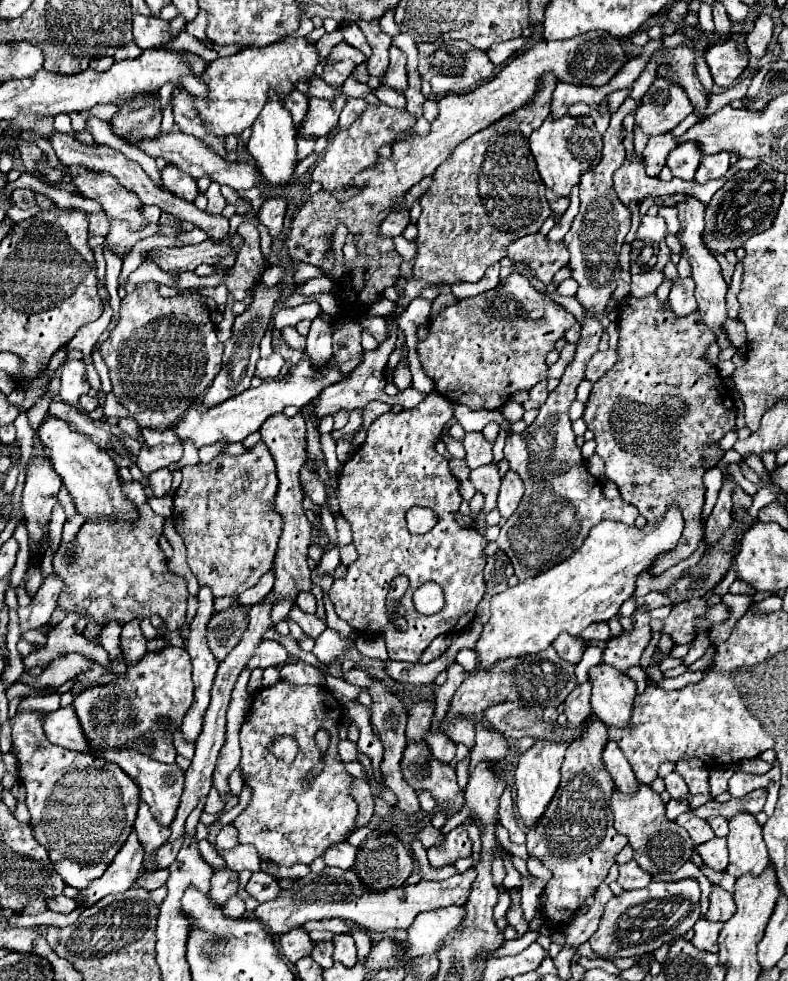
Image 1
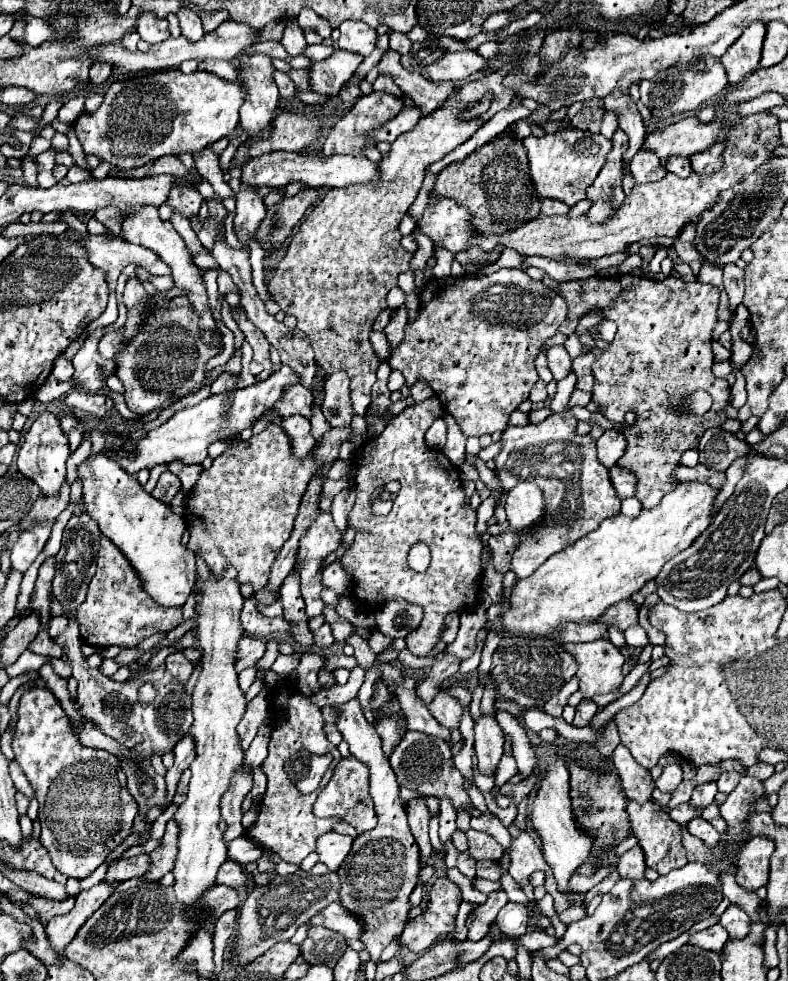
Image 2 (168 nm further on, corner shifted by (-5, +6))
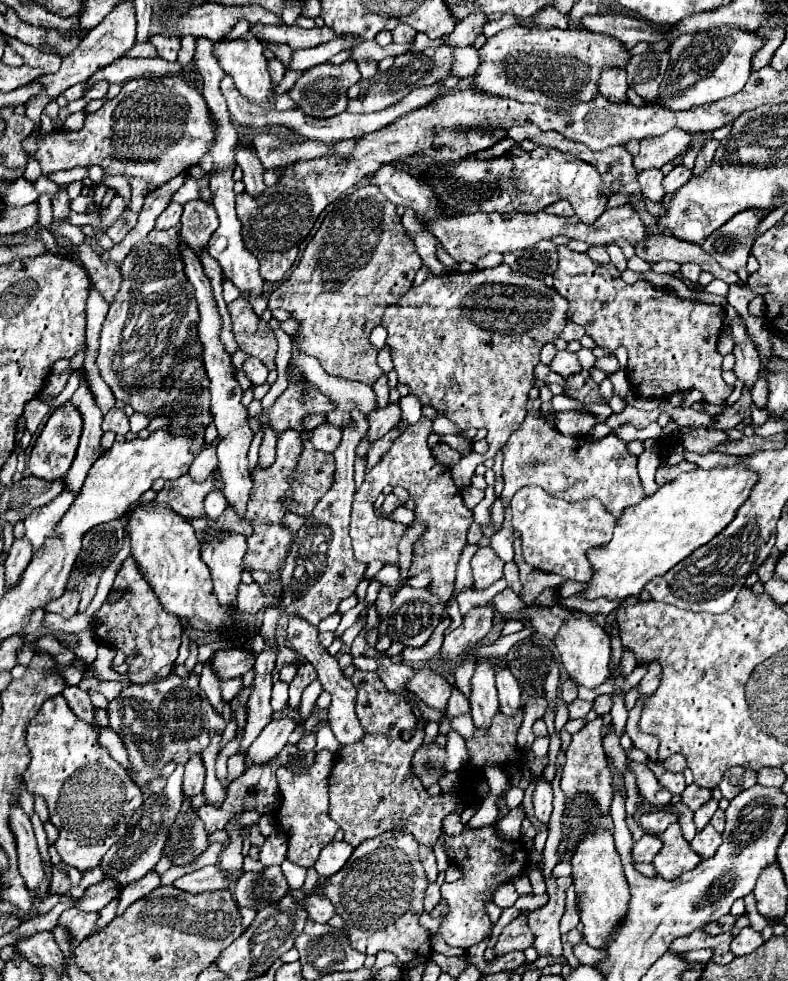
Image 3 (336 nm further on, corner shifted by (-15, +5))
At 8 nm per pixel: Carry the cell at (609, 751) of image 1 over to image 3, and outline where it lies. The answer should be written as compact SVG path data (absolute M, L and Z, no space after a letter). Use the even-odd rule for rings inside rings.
M632 761L632 763L630 763L630 769L632 769L632 773L634 773L636 779L638 779L638 789L640 789L640 793L644 795L644 799L646 799L650 805L670 805L672 793L658 783L656 775L654 775L644 763Z

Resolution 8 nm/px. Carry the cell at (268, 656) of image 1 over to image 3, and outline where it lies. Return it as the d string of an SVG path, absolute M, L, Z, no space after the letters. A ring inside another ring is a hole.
M220 649L208 661L214 667L216 677L220 679L234 679L242 677L248 669L252 669L256 653L244 649Z

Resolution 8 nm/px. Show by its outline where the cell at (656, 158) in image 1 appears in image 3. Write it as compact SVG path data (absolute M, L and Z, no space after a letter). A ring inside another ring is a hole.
M648 169L644 173L638 173L638 183L642 187L642 195L648 201L660 203L664 199L664 187L662 187L662 171L660 169Z

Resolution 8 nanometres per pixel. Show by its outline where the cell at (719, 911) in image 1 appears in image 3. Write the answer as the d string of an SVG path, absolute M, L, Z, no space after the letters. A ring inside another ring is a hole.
M746 927L740 931L740 935L730 943L730 951L740 957L740 955L748 955L752 951L756 951L760 945L764 943L762 935L756 933L752 927Z

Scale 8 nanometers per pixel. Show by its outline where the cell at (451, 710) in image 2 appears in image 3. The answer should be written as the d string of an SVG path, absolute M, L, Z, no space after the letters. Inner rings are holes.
M428 667L414 669L414 675L408 679L406 687L418 695L428 707L434 707L438 711L446 711L448 697L452 693L452 687L446 683L442 675Z

